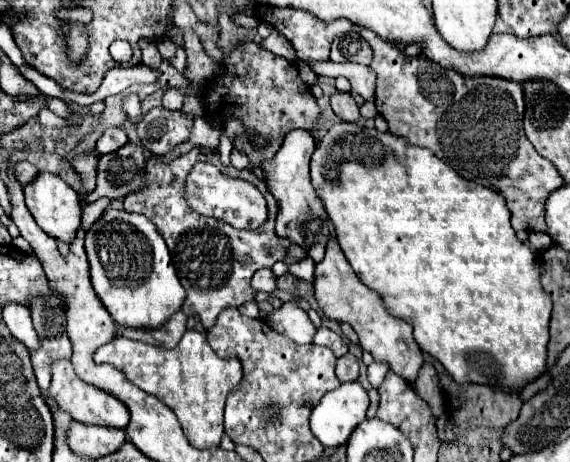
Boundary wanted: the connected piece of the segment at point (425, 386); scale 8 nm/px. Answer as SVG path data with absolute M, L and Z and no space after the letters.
M424 364L420 368L420 374L414 382L414 390L432 406L432 412L434 416L440 416L442 414L442 390L438 386L438 376L436 376L436 370L432 364Z

